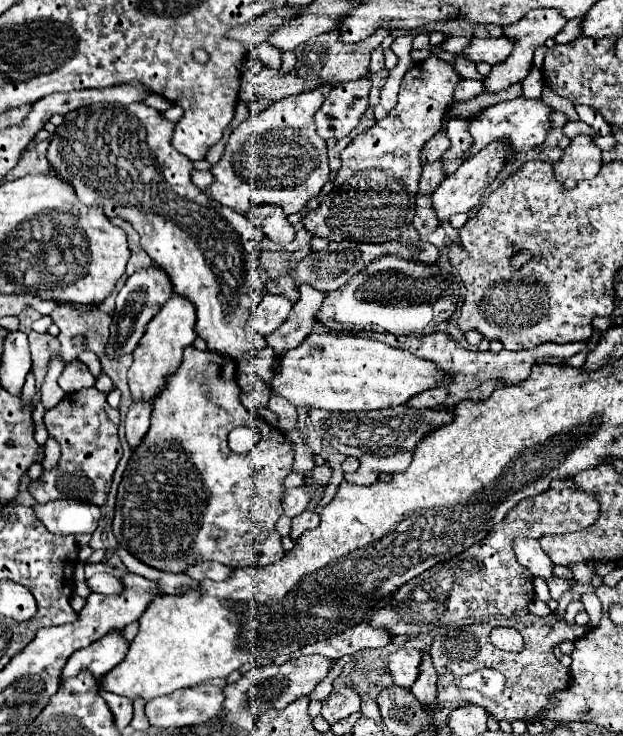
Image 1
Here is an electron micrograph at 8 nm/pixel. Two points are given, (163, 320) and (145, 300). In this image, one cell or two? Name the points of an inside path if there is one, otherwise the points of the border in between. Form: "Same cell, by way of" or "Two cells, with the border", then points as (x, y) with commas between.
Two cells, with the border (135, 348), (144, 336), (146, 327), (149, 325), (152, 317), (158, 313), (162, 305), (166, 304), (166, 301), (170, 300), (170, 297), (175, 292)

